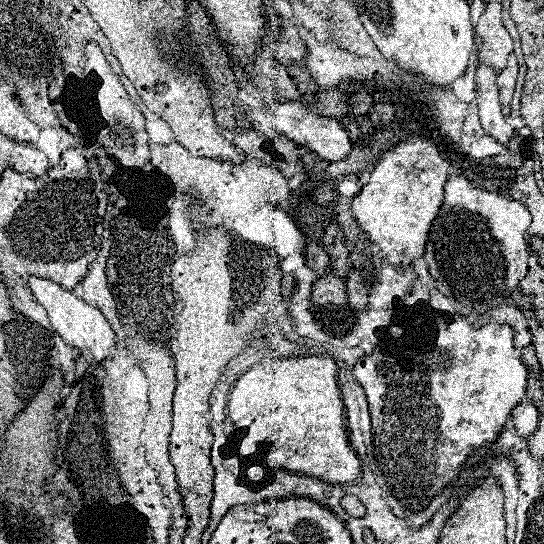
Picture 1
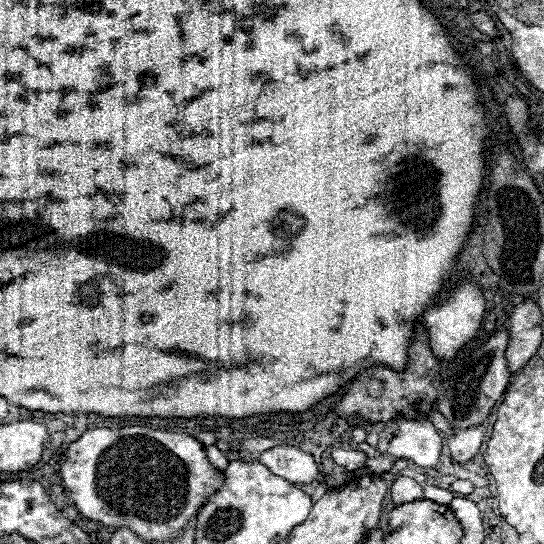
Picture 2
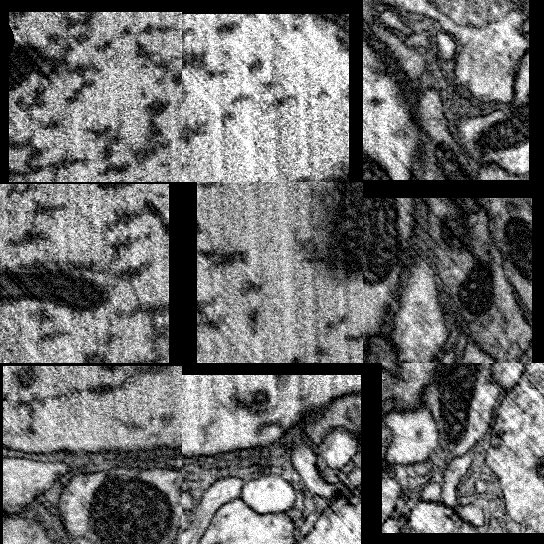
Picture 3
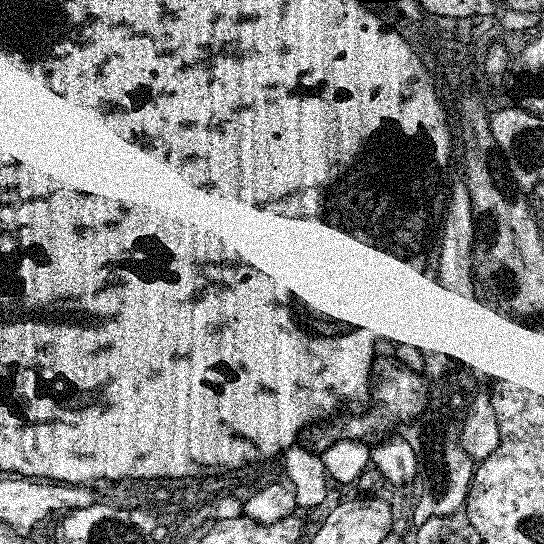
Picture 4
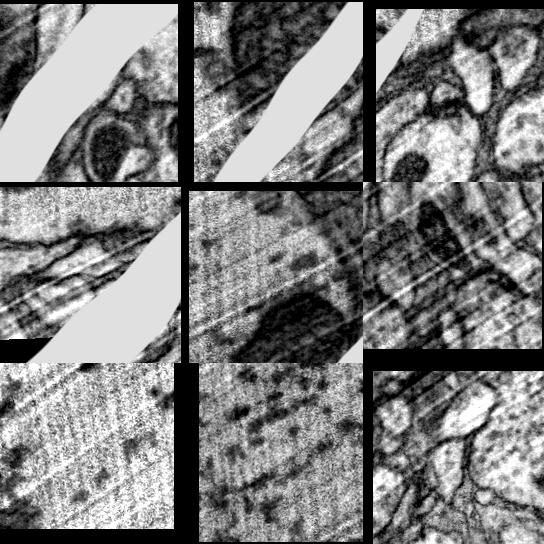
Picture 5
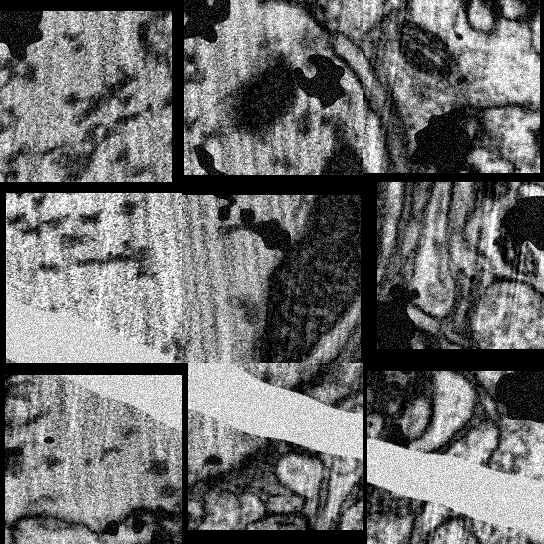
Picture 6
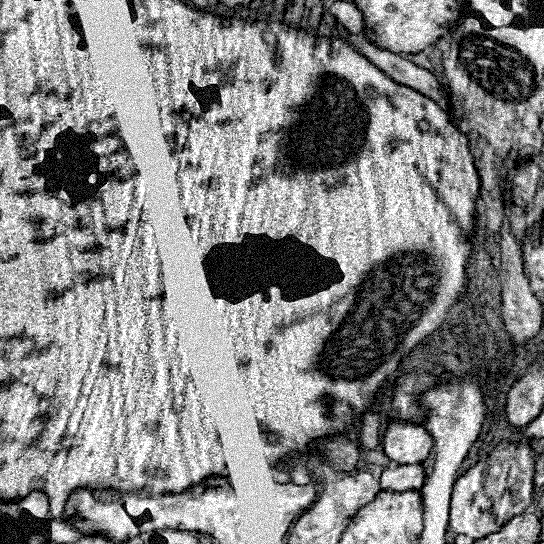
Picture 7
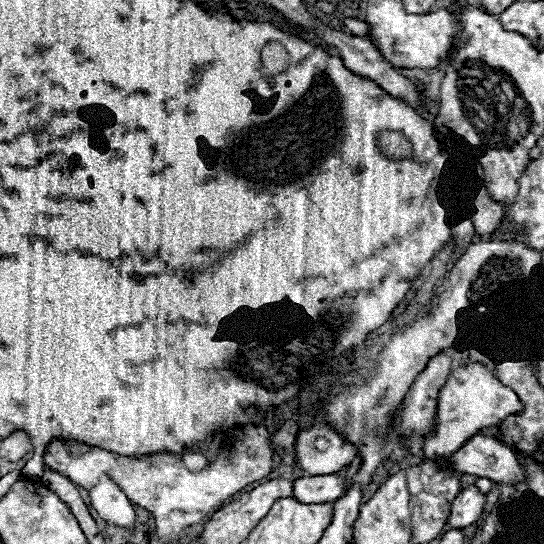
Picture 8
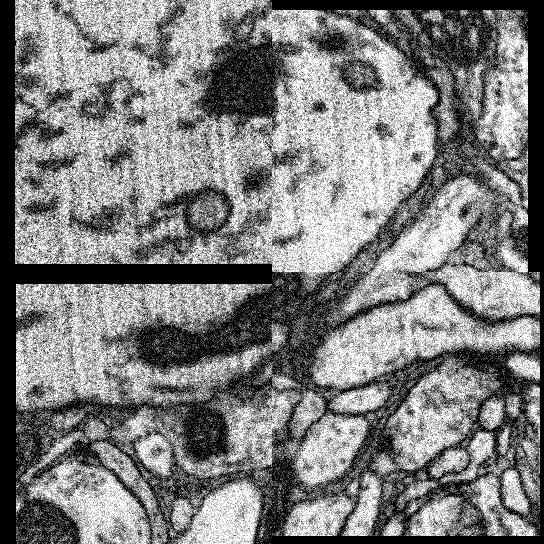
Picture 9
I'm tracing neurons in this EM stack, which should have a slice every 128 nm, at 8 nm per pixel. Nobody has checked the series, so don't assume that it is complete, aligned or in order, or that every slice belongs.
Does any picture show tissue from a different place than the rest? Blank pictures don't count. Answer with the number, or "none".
1

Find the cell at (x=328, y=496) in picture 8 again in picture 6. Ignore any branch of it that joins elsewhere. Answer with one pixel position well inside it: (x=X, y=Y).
(x=276, y=505)

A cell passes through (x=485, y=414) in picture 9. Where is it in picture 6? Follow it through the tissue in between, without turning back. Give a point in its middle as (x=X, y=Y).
(x=470, y=454)

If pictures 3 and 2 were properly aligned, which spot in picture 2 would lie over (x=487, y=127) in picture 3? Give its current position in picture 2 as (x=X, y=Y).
(x=542, y=118)

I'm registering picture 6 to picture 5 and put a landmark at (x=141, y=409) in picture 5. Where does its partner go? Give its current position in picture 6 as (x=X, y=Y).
(x=203, y=311)

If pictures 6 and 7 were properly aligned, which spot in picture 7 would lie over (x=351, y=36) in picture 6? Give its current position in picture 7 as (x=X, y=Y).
(x=412, y=61)

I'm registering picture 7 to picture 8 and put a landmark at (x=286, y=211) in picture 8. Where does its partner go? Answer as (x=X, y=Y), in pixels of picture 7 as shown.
(x=324, y=207)

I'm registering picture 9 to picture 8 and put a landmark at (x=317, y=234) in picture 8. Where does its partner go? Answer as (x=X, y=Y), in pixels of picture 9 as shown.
(x=296, y=173)

